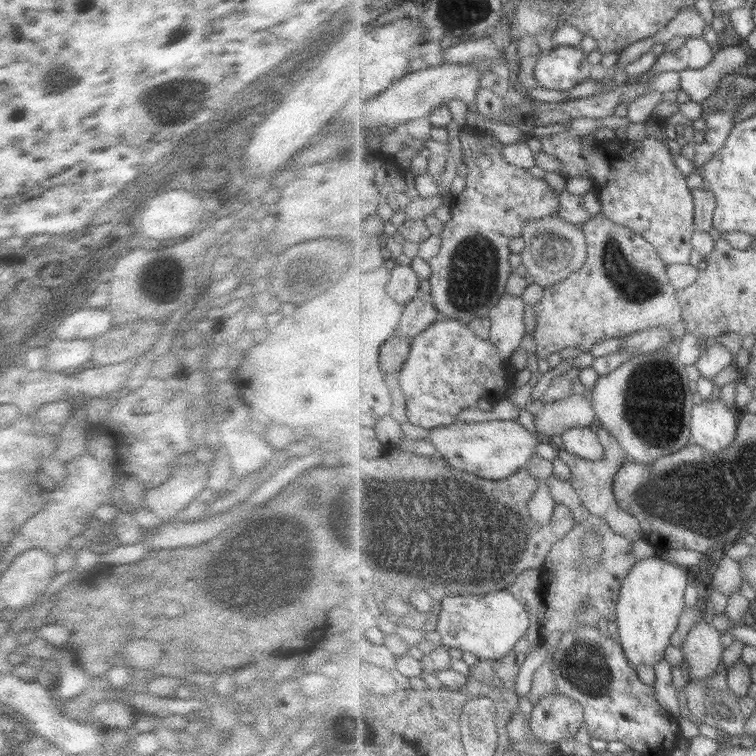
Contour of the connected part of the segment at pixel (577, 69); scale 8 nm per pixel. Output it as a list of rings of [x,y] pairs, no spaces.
[[[574,46],[554,47],[548,54],[538,55],[537,66],[535,67],[535,78],[539,85],[550,90],[569,91],[592,78],[594,65],[588,60],[588,53]]]

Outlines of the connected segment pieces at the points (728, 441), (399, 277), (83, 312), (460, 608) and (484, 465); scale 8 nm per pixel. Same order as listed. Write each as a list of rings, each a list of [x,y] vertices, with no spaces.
[[[720,399],[696,405],[692,421],[692,441],[708,451],[720,453],[730,447],[740,428],[741,413]]]
[[[391,264],[392,278],[390,278],[389,292],[395,302],[410,304],[419,297],[421,284],[424,281],[412,266],[396,266]]]
[[[80,308],[68,318],[62,320],[62,324],[56,328],[56,338],[60,340],[88,340],[102,336],[108,332],[112,326],[112,314],[102,308],[102,310],[92,310],[92,308]]]
[[[509,590],[468,596],[448,595],[441,604],[436,637],[438,643],[444,644],[447,648],[471,652],[481,660],[500,660],[508,656],[527,636],[531,626],[532,618],[527,603],[516,598]]]
[[[517,420],[456,421],[448,426],[430,430],[430,441],[452,467],[465,473],[480,475],[495,481],[505,480],[527,469],[528,462],[538,453],[538,446],[545,438],[536,438]]]

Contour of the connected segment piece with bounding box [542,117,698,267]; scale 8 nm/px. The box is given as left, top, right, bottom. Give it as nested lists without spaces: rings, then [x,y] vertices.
[[[652,117],[649,126],[650,137],[638,141],[617,139],[598,141],[592,149],[584,145],[581,136],[565,131],[548,134],[542,138],[543,151],[562,162],[562,172],[566,181],[577,180],[578,176],[590,172],[601,201],[601,214],[614,223],[630,227],[655,244],[659,256],[668,267],[674,264],[691,264],[695,252],[694,236],[698,231],[695,222],[695,194],[688,185],[688,177],[676,164],[676,145],[666,143],[658,132],[665,127],[664,119]]]

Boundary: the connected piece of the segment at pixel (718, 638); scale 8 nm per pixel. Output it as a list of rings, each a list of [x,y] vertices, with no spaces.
[[[705,621],[696,625],[681,649],[684,658],[690,665],[690,682],[713,676],[723,666],[724,645],[723,634],[714,622]]]

